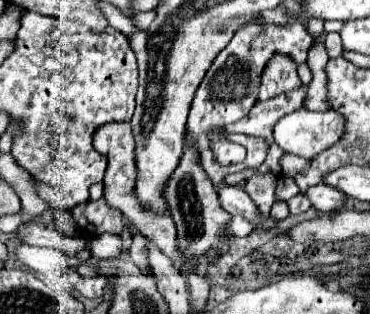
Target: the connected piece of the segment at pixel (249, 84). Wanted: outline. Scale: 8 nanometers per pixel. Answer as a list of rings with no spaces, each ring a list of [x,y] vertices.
[[[246,24],[246,28],[240,28],[238,34],[234,34],[234,38],[230,40],[230,44],[216,56],[212,68],[204,76],[200,88],[196,90],[188,116],[188,134],[194,140],[194,146],[202,158],[202,166],[214,184],[220,184],[226,174],[234,174],[244,168],[258,168],[258,164],[262,164],[262,160],[266,158],[266,144],[262,144],[262,140],[250,140],[246,136],[238,136],[238,144],[246,148],[246,158],[238,164],[232,164],[230,168],[222,168],[214,160],[214,154],[210,150],[208,132],[212,130],[222,132],[226,124],[238,122],[242,116],[250,112],[250,108],[258,100],[260,76],[272,56],[286,54],[296,64],[302,64],[306,62],[310,46],[312,38],[306,34],[306,28],[258,28],[258,24]]]

